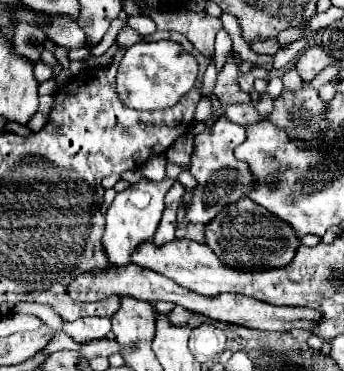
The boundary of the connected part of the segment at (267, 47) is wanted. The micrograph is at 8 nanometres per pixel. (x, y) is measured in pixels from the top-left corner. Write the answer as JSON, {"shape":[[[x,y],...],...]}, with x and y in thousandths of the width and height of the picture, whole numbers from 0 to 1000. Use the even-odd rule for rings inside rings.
{"shape":[[[782,100],[770,111],[735,111],[735,121],[730,121],[730,132],[741,143],[753,143],[753,148],[799,148],[811,137],[811,127],[817,121],[811,121],[811,111],[799,100]]]}

